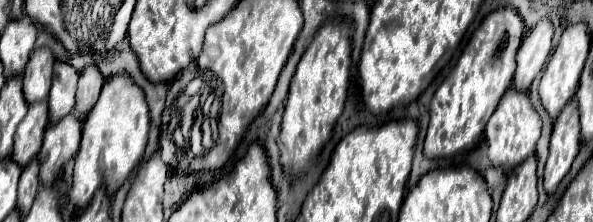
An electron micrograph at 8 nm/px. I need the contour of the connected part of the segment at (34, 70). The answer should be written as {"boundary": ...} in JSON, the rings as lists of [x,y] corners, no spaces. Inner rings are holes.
{"boundary":[[[38,48],[32,52],[30,62],[24,70],[24,96],[26,102],[34,100],[44,100],[50,92],[52,84],[52,64],[54,64],[54,54],[50,48]]]}

